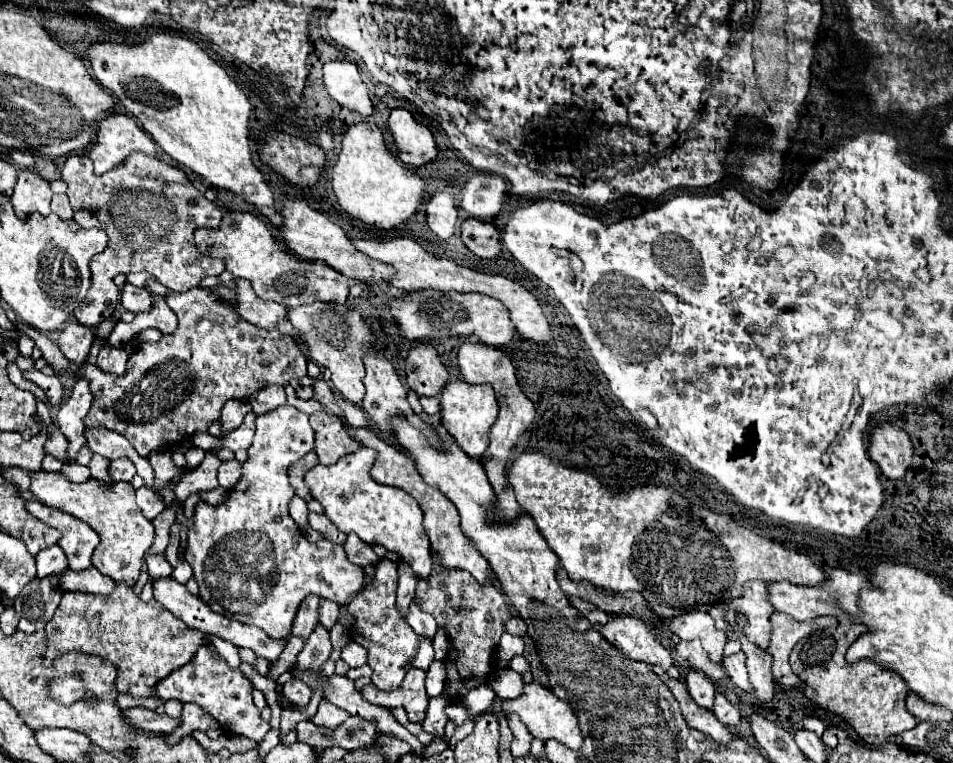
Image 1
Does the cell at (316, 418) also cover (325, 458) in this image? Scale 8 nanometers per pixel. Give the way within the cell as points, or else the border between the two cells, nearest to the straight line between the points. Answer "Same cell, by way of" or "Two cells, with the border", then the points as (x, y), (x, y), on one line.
Same cell, by way of (320, 434)

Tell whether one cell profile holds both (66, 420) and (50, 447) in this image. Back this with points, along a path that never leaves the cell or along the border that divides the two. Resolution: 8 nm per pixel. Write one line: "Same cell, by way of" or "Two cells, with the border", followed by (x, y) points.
Two cells, with the border (54, 422), (56, 422), (57, 427), (59, 427), (61, 433), (65, 435), (69, 442), (68, 453), (66, 454), (69, 462)

